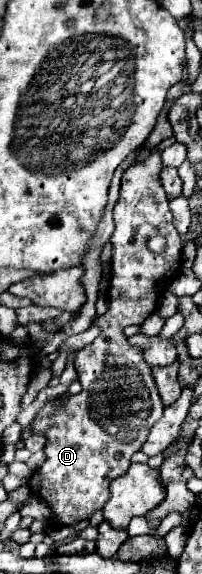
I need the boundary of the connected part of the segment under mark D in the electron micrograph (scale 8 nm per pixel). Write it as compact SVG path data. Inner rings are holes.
M150 151L150 155L142 163L134 163L124 171L120 199L114 207L116 231L110 239L114 247L112 261L110 261L110 289L108 289L110 309L102 317L96 317L94 323L100 327L100 335L90 345L82 347L76 353L76 361L74 361L78 369L78 379L82 383L82 391L78 395L50 399L30 423L32 435L46 437L46 445L44 445L46 461L40 469L34 471L30 479L30 489L50 505L52 523L56 525L64 525L64 527L76 525L84 519L90 519L94 511L104 507L104 503L110 499L110 489L108 489L110 483L116 477L122 477L122 473L126 473L126 469L130 467L130 457L136 451L140 451L152 425L162 417L162 411L164 411L150 367L146 365L140 349L130 345L128 339L124 337L124 327L142 325L144 319L154 313L162 289L170 283L176 269L180 267L182 239L176 227L172 225L172 211L168 209L168 197L160 183L160 171L162 171L160 151ZM156 235L162 235L166 239L166 247L162 253L154 253L148 249L150 237L156 237Z

